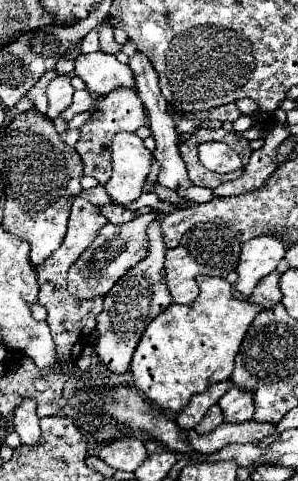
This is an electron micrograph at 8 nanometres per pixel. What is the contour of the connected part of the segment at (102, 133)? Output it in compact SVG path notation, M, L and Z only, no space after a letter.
M117 88L107 96L101 96L95 102L97 112L93 112L91 120L81 126L81 138L75 144L75 150L81 154L85 164L85 174L93 176L99 184L107 184L111 178L111 140L119 132L135 132L139 126L147 124L145 106L131 88Z

